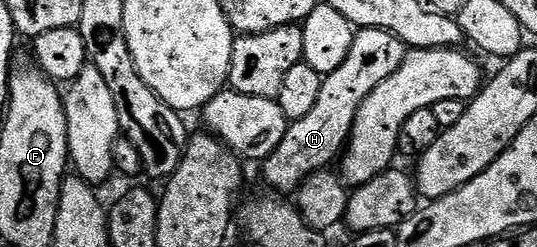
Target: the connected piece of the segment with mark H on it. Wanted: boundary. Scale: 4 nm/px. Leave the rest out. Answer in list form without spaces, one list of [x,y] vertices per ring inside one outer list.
[[[374,27],[360,28],[351,41],[347,61],[343,61],[335,73],[322,78],[319,101],[315,101],[311,113],[292,120],[283,141],[279,141],[279,145],[275,145],[275,149],[260,164],[266,185],[277,191],[293,193],[308,175],[328,168],[329,162],[338,158],[348,140],[359,105],[363,105],[363,101],[367,101],[371,92],[379,89],[379,85],[383,85],[383,81],[387,81],[395,69],[399,69],[405,60],[406,50],[405,43],[390,31]]]

